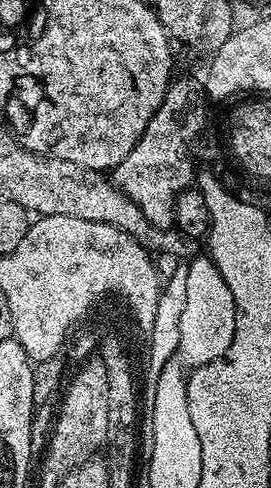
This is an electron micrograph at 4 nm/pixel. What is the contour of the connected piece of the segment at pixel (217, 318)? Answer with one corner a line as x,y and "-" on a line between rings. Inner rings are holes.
195,256
188,263
186,279
186,303
179,319
178,357
188,367
211,363
220,358
231,345
235,335
235,301
231,287
220,274
213,258

